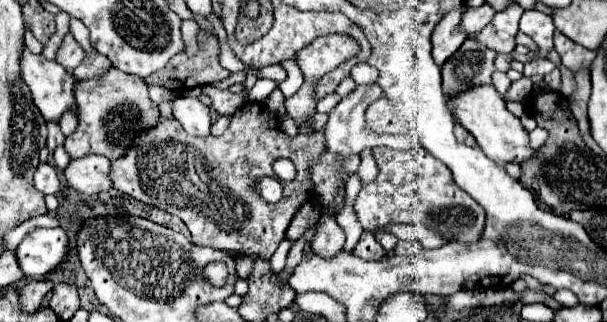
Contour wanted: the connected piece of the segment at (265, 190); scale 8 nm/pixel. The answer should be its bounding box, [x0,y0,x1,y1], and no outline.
[257,178,283,202]

